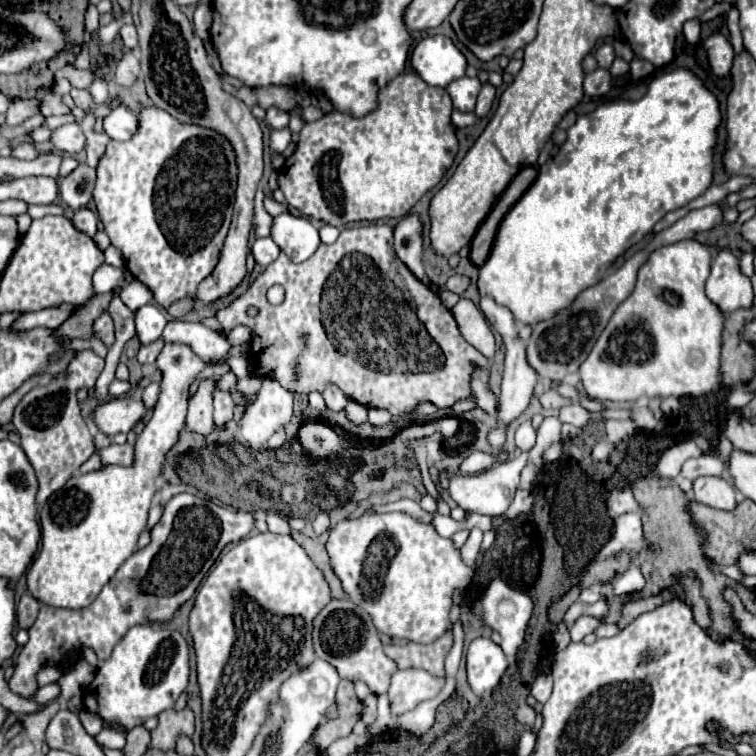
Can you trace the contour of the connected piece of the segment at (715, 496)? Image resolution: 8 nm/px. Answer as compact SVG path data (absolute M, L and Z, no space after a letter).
M701 476L693 482L695 500L717 510L735 508L735 488L729 480L719 476Z

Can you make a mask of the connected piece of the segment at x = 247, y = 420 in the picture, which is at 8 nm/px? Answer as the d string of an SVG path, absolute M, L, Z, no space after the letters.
M263 380L257 400L245 408L239 422L237 438L243 444L265 444L279 428L285 428L293 416L293 394L281 388L275 380Z

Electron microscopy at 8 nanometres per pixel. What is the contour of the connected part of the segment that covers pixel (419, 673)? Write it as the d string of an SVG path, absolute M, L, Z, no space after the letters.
M401 670L395 672L389 686L389 700L393 716L413 710L419 702L435 698L445 684L445 678L437 678L425 670Z

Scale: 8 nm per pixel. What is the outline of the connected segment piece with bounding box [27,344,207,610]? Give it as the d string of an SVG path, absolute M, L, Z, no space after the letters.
M165 344L155 364L163 372L161 396L159 396L159 402L153 410L149 424L137 436L133 464L131 466L103 466L103 468L83 474L79 478L73 476L65 482L65 486L61 488L61 494L59 494L59 490L55 494L51 494L49 500L41 508L41 548L39 548L31 568L27 570L27 588L43 604L49 604L55 608L69 608L69 610L87 608L99 596L101 588L113 578L113 574L119 570L119 566L137 550L137 538L147 524L149 504L151 504L153 494L159 488L159 478L165 468L167 452L177 444L179 432L185 426L189 384L197 378L197 374L203 368L207 368L183 344Z

